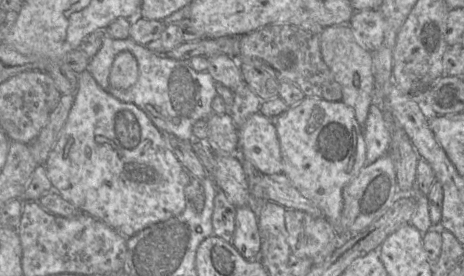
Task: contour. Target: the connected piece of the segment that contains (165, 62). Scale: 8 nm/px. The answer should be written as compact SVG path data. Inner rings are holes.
M105 31L102 46L90 59L86 70L104 91L121 102L133 103L144 111L161 132L171 133L182 141L190 142L191 145L200 141L192 133L193 125L200 119L207 119L213 113L211 103L218 95L215 81L208 72L197 72L187 61L174 60L166 54L154 53L130 37L114 39L105 34ZM123 51L130 52L136 58L138 80L129 89L118 90L110 85L109 74L114 59Z

